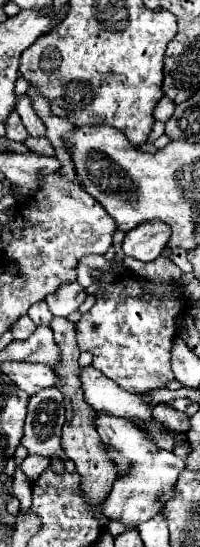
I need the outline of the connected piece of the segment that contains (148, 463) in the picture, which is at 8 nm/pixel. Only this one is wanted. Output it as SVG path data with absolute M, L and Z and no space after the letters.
M96 412L94 426L104 444L110 444L120 454L132 458L130 472L126 476L116 478L102 512L106 514L108 520L118 520L126 526L138 526L140 522L152 518L152 514L156 514L156 510L160 510L164 502L172 498L172 486L176 486L176 478L184 470L184 460L172 452L160 450L140 428L132 426L130 422L124 422L124 418L116 418L106 412Z

